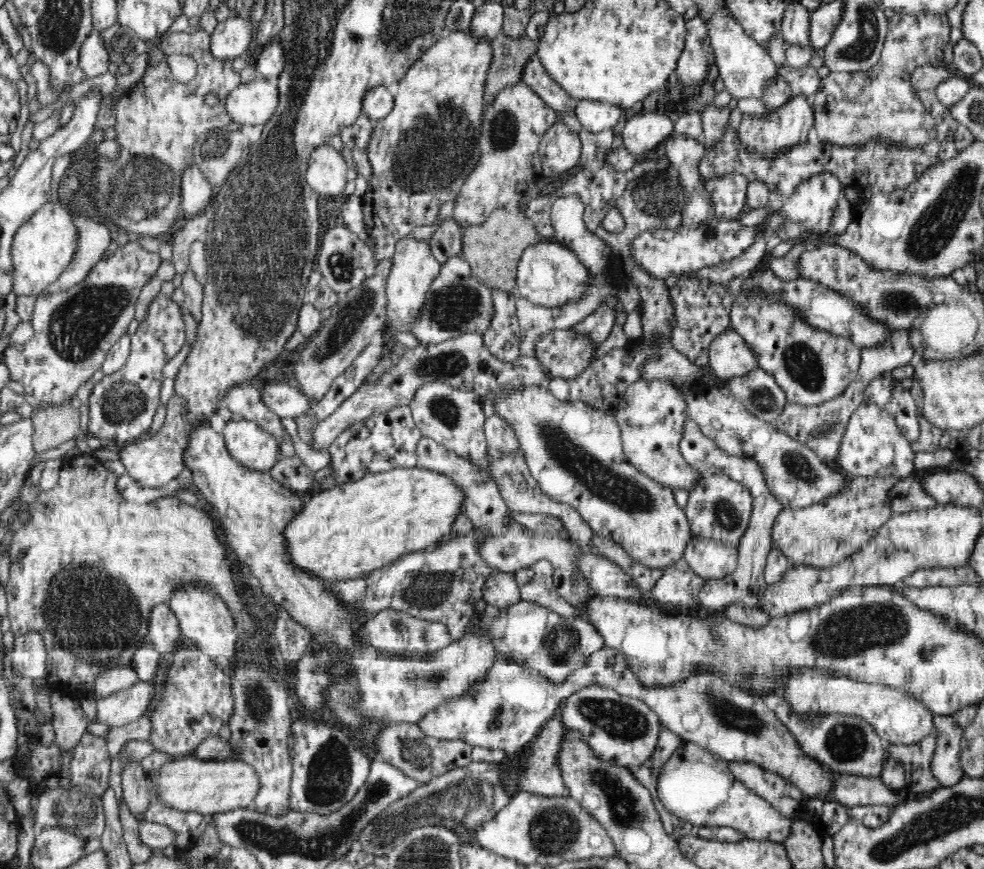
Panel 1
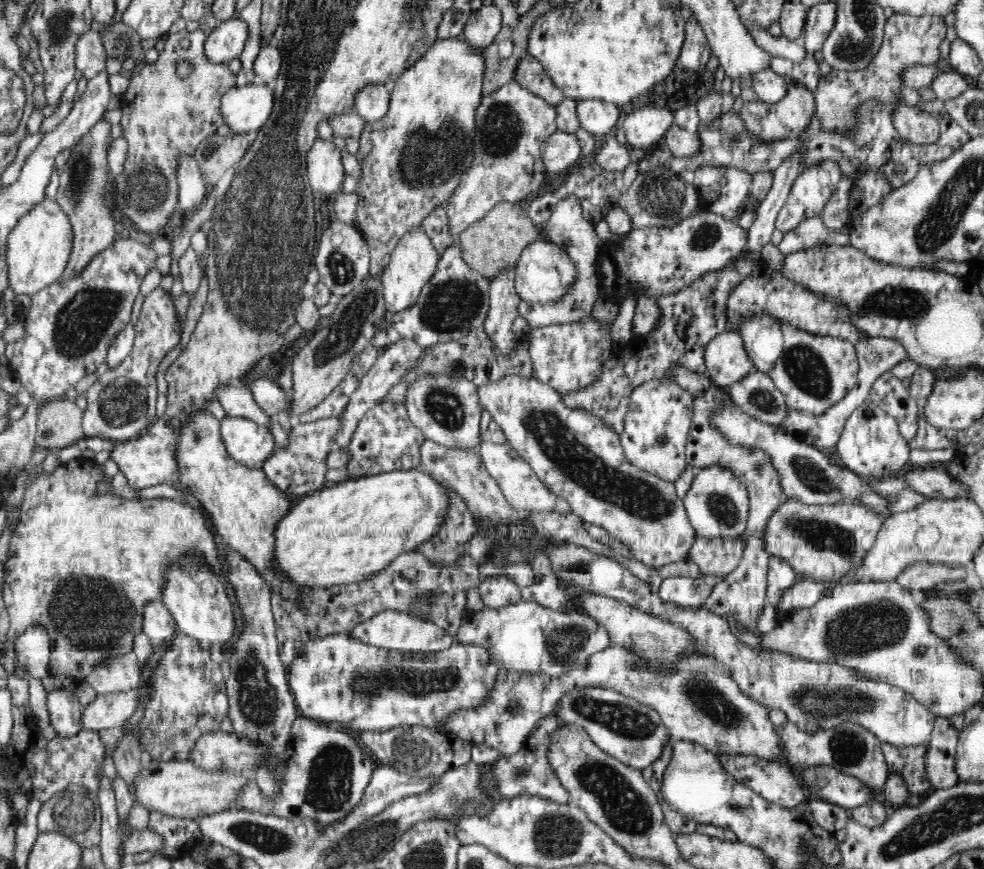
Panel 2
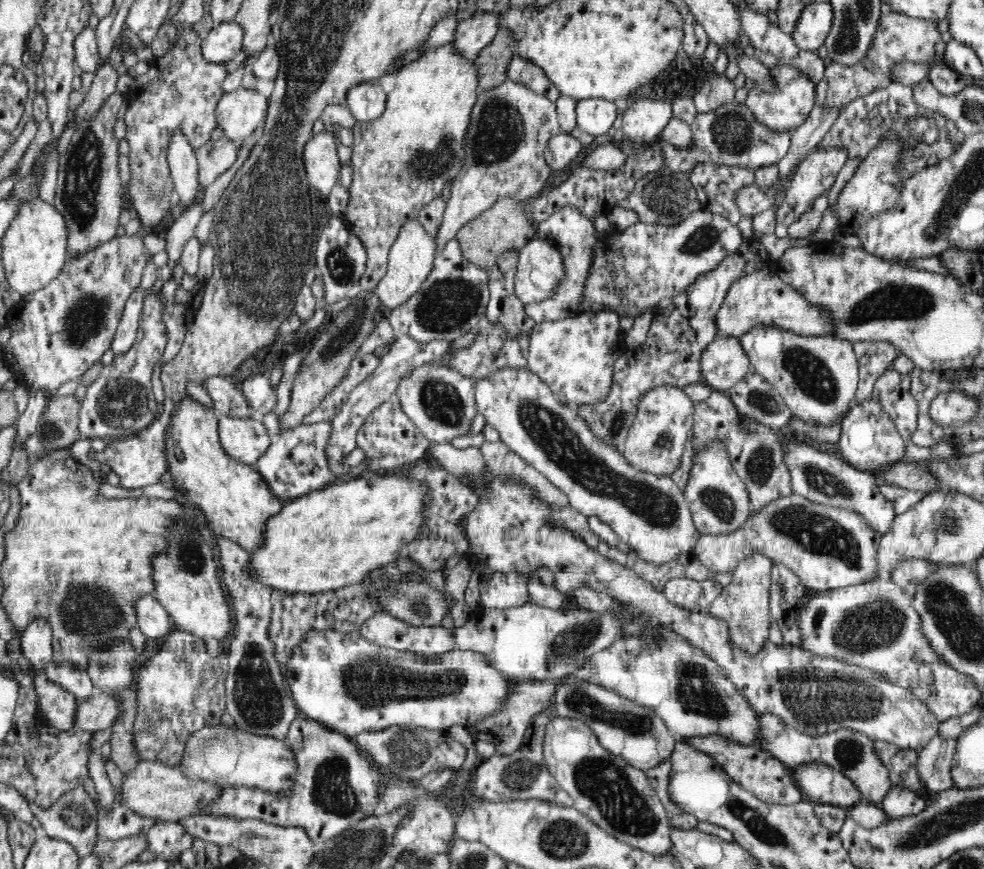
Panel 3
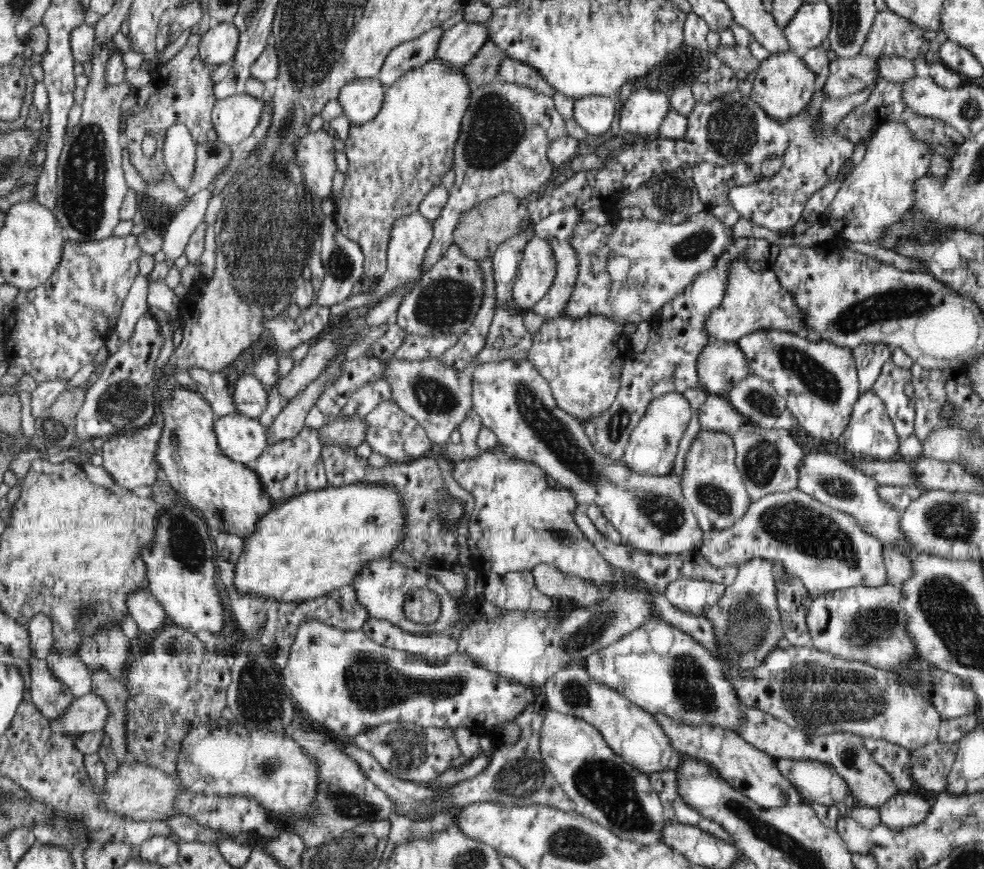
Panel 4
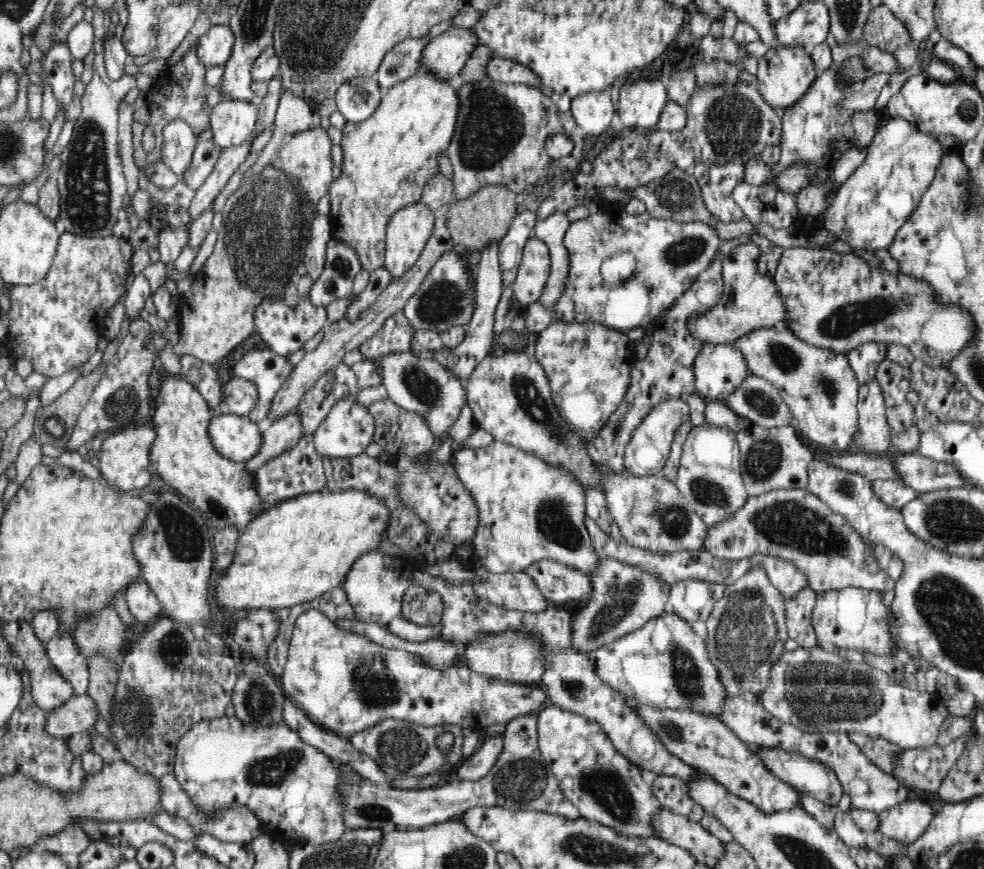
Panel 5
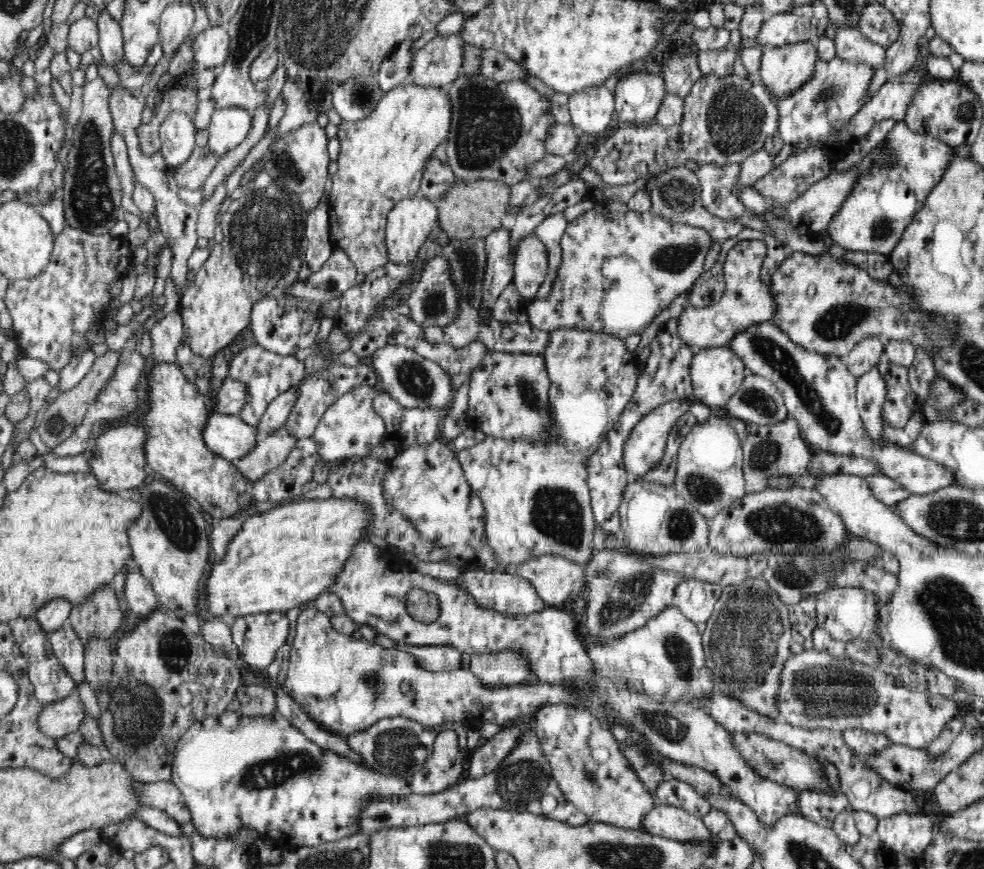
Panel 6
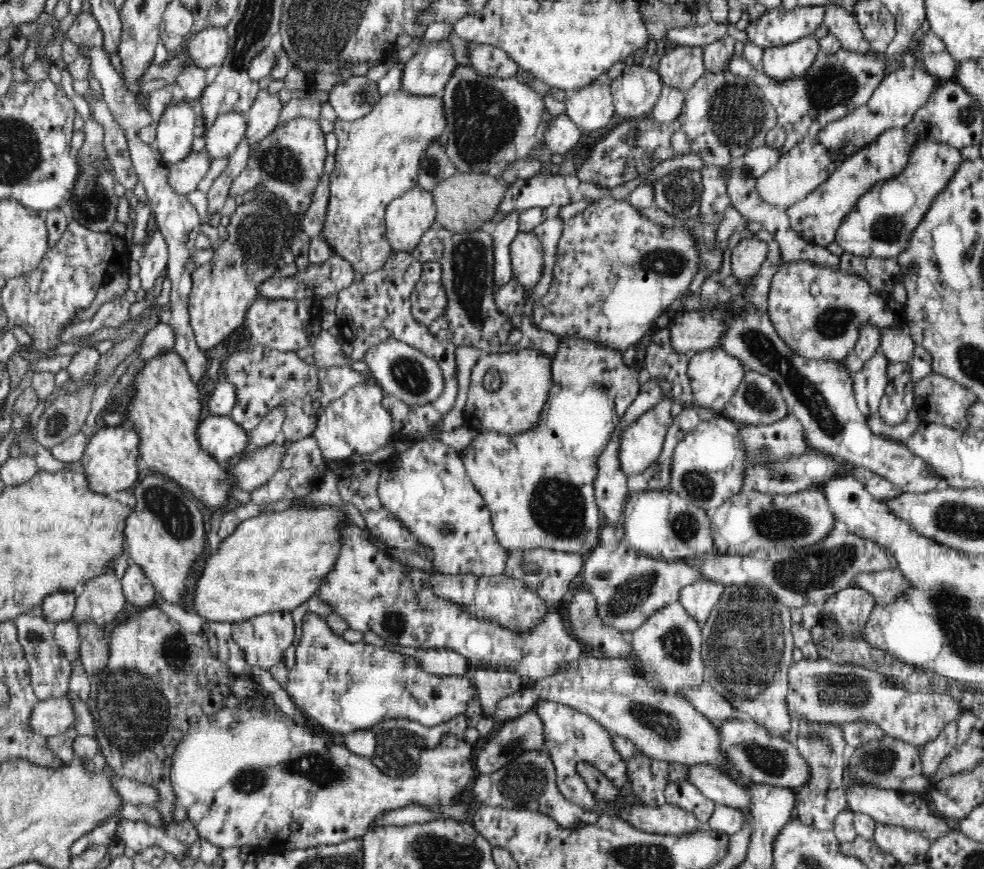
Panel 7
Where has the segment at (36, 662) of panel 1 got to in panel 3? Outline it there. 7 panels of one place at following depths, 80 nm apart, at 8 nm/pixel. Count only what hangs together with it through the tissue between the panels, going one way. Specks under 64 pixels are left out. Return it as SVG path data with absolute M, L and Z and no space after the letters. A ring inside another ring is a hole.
M36 618L21 634L21 654L29 660L31 670L45 670L46 664L53 660L53 632L47 620Z

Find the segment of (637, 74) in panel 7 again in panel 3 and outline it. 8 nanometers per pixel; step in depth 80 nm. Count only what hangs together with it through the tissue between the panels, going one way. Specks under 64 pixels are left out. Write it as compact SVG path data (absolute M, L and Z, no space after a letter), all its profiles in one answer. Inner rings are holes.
M644 97L624 106L621 128L626 138L640 145L654 143L672 116L670 101Z

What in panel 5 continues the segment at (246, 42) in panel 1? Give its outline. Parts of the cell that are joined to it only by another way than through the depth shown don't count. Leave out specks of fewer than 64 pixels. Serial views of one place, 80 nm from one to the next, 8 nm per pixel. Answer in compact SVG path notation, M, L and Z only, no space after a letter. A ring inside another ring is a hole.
M211 25L196 42L196 55L207 67L228 62L234 46L234 31L229 25Z

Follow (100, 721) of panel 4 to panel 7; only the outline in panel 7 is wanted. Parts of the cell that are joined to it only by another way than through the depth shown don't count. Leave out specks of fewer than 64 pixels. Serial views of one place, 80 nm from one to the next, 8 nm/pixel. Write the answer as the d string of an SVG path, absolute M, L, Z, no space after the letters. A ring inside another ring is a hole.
M69 696L38 701L30 712L27 724L31 732L57 741L63 732L74 725L74 707Z

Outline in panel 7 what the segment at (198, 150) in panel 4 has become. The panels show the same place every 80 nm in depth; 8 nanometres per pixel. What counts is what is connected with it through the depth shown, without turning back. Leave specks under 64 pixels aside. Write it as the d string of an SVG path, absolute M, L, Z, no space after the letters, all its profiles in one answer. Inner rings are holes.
M203 149L190 153L180 162L168 163L168 184L181 195L187 196L189 192L194 192L200 180L208 174L211 159Z

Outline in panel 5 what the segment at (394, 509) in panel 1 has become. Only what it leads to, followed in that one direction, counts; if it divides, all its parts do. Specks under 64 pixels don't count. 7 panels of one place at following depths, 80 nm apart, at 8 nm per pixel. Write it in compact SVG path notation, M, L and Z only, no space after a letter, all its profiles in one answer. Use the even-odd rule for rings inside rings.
M346 489L338 492L320 490L304 493L267 506L240 532L231 566L216 582L216 602L228 610L276 610L310 602L339 587L352 563L364 551L378 550L386 537L390 509L384 501L366 491Z

